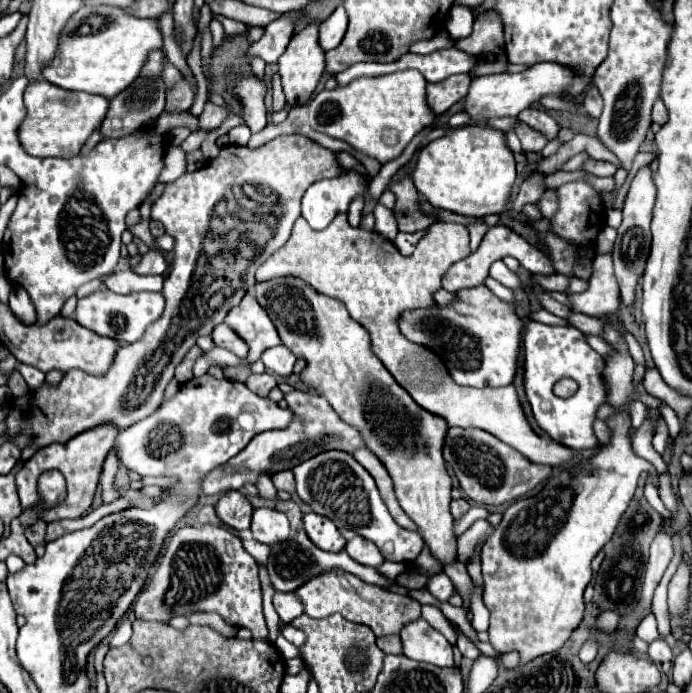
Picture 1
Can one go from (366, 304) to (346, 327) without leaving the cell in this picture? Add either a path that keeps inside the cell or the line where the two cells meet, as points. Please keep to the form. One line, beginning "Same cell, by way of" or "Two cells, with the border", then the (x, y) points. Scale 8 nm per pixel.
Two cells, with the border (311, 285), (314, 290), (326, 294), (326, 296), (337, 298), (344, 303), (350, 316), (358, 324), (366, 328), (370, 337), (371, 349), (385, 366)

